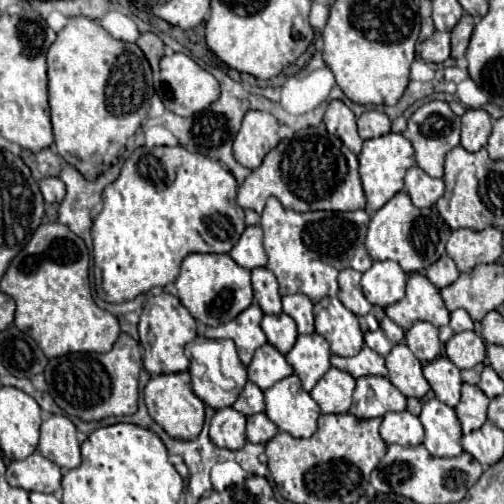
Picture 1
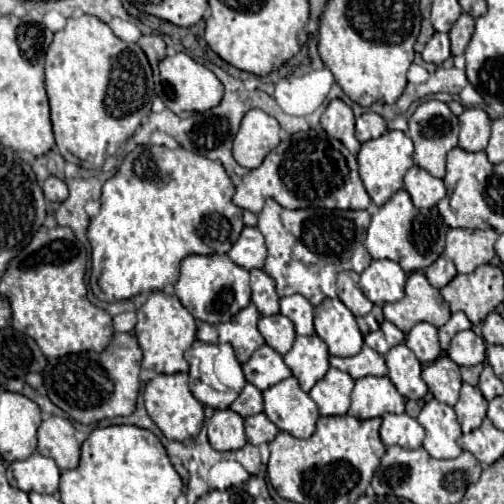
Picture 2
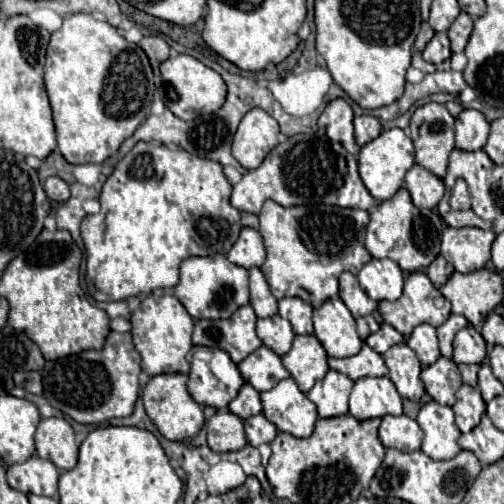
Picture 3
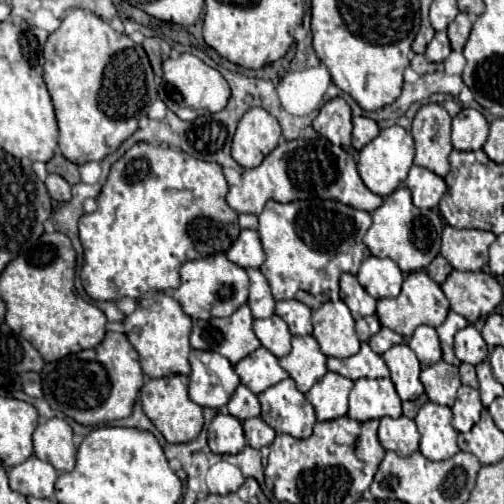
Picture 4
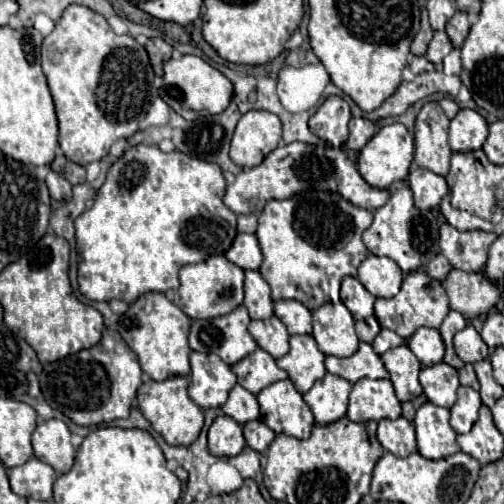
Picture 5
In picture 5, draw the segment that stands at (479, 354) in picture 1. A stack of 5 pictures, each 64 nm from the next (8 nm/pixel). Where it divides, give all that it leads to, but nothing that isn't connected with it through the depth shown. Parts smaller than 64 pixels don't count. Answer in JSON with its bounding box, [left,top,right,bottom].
[454,326,488,364]

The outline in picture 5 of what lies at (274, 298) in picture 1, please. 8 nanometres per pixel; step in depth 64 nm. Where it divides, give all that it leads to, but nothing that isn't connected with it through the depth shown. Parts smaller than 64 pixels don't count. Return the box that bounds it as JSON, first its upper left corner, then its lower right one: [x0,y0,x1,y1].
[244,270,274,320]

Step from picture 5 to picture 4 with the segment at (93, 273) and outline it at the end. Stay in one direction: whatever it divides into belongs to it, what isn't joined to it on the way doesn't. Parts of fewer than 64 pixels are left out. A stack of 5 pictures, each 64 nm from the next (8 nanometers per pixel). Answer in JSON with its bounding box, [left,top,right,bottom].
[80,142,240,300]

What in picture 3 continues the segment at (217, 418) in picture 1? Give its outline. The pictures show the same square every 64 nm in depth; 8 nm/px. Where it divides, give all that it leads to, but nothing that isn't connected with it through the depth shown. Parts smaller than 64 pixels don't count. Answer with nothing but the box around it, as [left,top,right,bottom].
[206,410,246,452]

